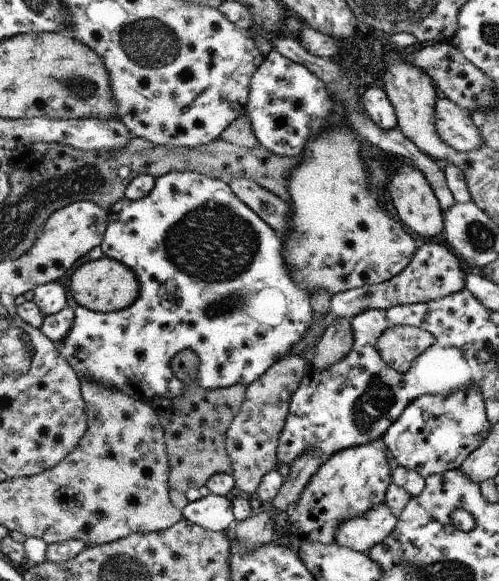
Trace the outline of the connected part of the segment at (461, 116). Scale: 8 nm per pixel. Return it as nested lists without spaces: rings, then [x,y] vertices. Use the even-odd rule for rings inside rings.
[[[447,98],[435,103],[435,131],[439,139],[455,151],[469,153],[483,147],[481,131],[475,127],[469,111],[461,109]]]

